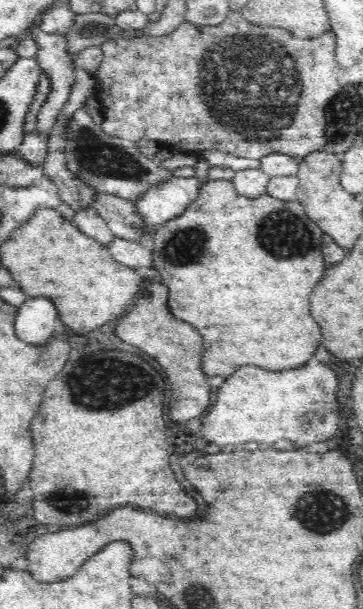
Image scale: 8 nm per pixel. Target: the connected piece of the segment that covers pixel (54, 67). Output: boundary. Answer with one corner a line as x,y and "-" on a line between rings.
38,30
32,37
39,43
36,56
39,67
49,75
52,82
52,92
48,94
47,104
39,111
36,124
36,130
49,135
71,98
72,86
76,84
77,68
74,66
73,55
69,53
69,39
65,35

